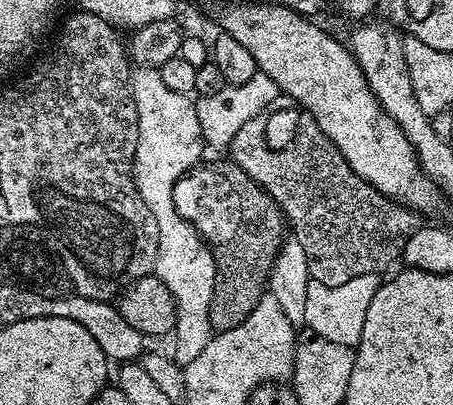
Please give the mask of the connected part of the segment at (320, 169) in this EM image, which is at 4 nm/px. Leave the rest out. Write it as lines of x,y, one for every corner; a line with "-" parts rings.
301,107
301,114
303,116
307,114
307,118
303,118
303,122
301,122
299,148
301,150
307,148
313,152
313,156
309,160
309,172
305,176
299,176
299,174
295,176
291,172
289,178
283,180
283,178
273,178
273,174
269,170
265,170
267,166
259,168
259,164
263,160
261,146
247,146
247,136
243,142
243,130
239,130
239,134
235,134
235,138
228,146
227,152
232,163
240,166
285,213
286,221
291,225
299,245
303,246
312,279
323,282
323,286
343,286
343,282
351,282
351,278
359,278
359,274
384,273
383,270
388,264
399,260
405,251
407,240
415,234
419,227
418,213
414,212
412,208
400,204
399,201
383,195
379,190
375,190
375,186
371,186
363,178
359,178
359,174
355,174
351,170
347,158
343,158
343,154
339,154
335,142
331,142
331,138
327,138
327,134
323,134
323,130
319,130
315,118
311,118
309,111

